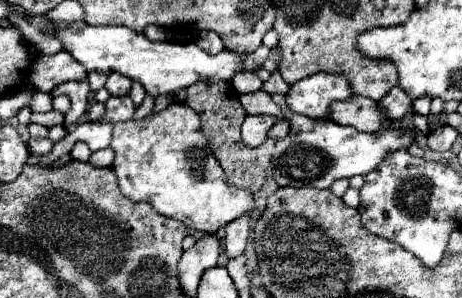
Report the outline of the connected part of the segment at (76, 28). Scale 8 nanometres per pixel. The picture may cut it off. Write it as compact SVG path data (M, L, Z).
M28 17L32 25L36 25L42 31L50 31L54 37L58 37L64 45L64 49L78 59L86 71L90 89L102 89L108 75L112 71L118 71L122 75L128 75L134 81L140 81L148 95L172 95L178 89L186 89L196 81L232 81L236 73L244 73L242 57L240 53L232 53L228 49L220 51L218 55L210 55L196 43L172 43L172 41L150 41L142 33L136 33L128 27L90 27L84 21L70 23L70 25L58 25L48 21L48 17Z

